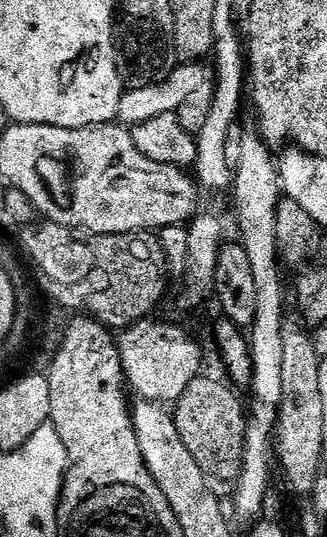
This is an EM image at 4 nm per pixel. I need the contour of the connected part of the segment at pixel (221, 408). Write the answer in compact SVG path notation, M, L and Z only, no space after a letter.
M208 375L192 380L174 404L174 424L188 453L204 473L208 489L221 499L233 496L242 471L243 437L246 436L246 407L229 384Z

